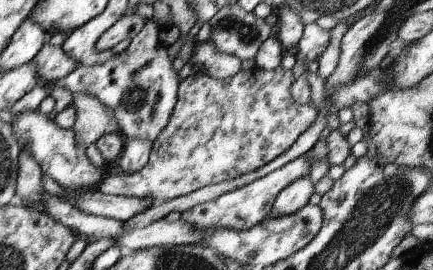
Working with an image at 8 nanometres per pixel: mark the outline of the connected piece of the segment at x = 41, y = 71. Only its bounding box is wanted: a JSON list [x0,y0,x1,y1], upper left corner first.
[32,44,78,82]

